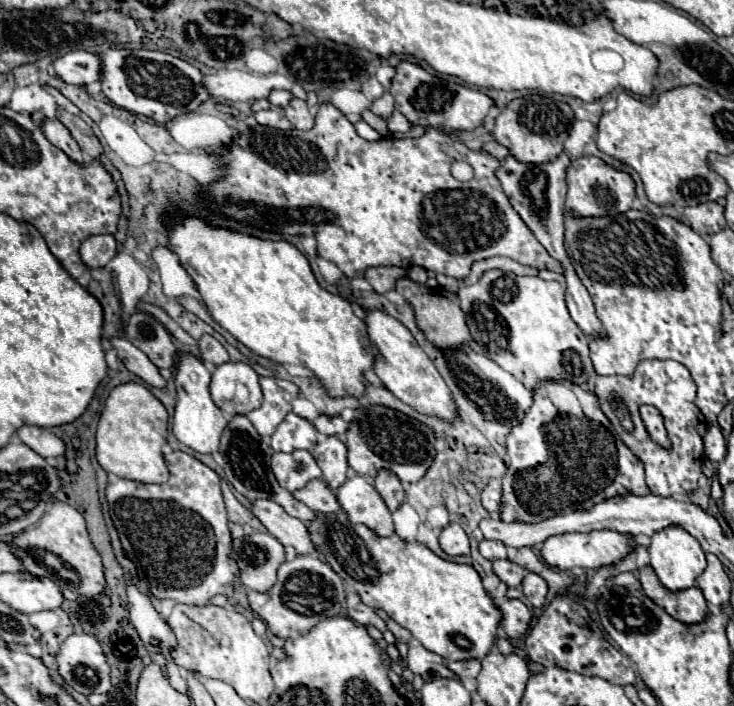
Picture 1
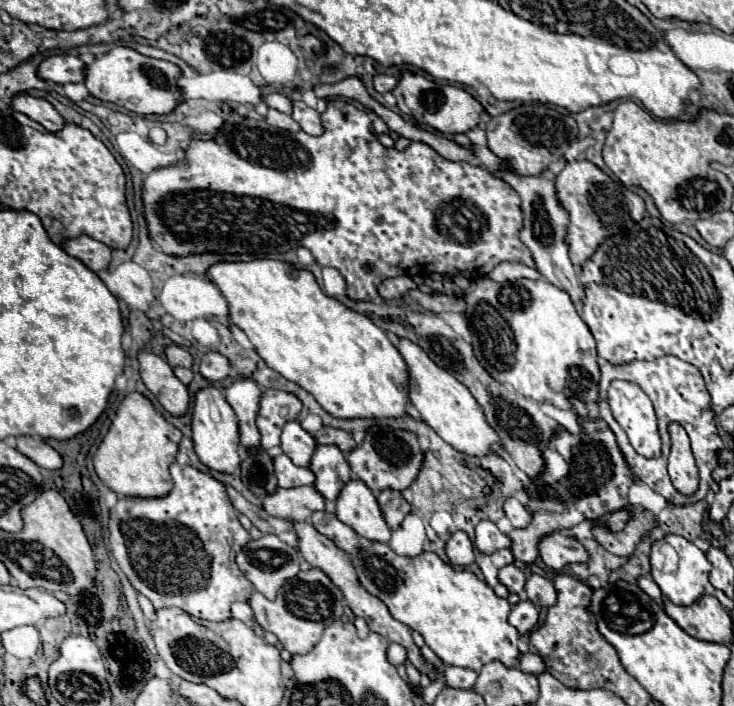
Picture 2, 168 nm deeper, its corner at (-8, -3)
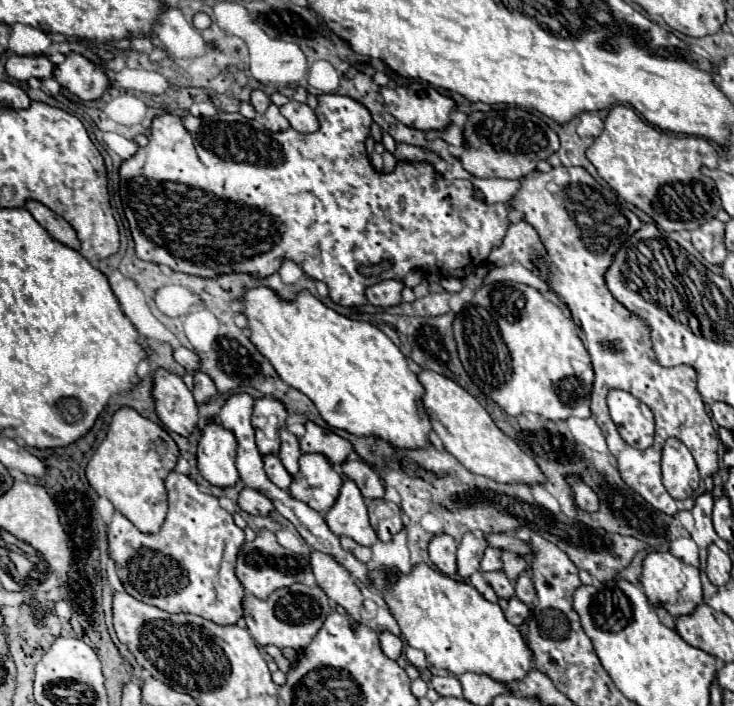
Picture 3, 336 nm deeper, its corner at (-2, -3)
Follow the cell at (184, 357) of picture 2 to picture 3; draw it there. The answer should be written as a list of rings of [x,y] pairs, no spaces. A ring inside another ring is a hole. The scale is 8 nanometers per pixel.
[[[182,346],[174,350],[174,360],[176,360],[180,366],[184,366],[186,372],[196,372],[196,370],[200,368],[200,358],[198,358],[192,350],[182,348]]]

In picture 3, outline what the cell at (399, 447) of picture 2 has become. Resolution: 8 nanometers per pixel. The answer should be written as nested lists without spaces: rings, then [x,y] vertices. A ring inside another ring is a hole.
[[[356,458],[356,462],[344,462],[342,472],[356,482],[364,498],[382,498],[384,496],[384,484],[378,476],[378,472],[368,464]]]

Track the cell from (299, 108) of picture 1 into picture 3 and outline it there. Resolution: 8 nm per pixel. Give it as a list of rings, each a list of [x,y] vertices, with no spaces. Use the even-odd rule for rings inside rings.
[[[290,100],[288,104],[280,106],[280,112],[290,122],[290,126],[302,134],[318,130],[318,120],[316,120],[314,112],[308,108],[308,104],[300,104],[296,100]]]

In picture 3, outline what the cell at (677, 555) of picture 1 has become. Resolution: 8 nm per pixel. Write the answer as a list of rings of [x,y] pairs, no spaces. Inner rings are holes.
[[[652,552],[644,558],[644,570],[640,578],[644,592],[652,604],[664,606],[672,616],[690,614],[702,602],[700,570],[692,564],[682,562],[672,552]]]

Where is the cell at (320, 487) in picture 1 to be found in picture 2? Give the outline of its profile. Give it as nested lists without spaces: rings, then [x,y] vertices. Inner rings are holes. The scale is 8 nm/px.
[[[300,486],[288,490],[276,488],[272,494],[264,496],[262,508],[274,518],[308,522],[312,512],[324,510],[324,498],[312,486]]]

